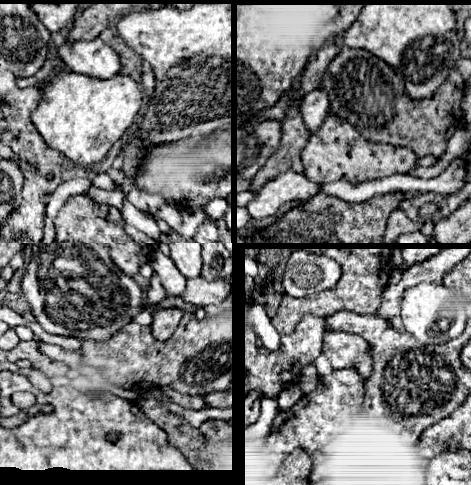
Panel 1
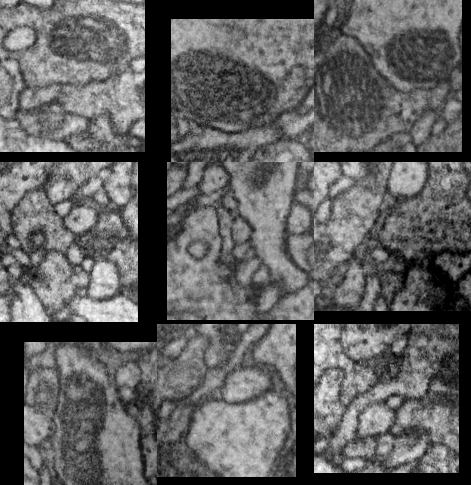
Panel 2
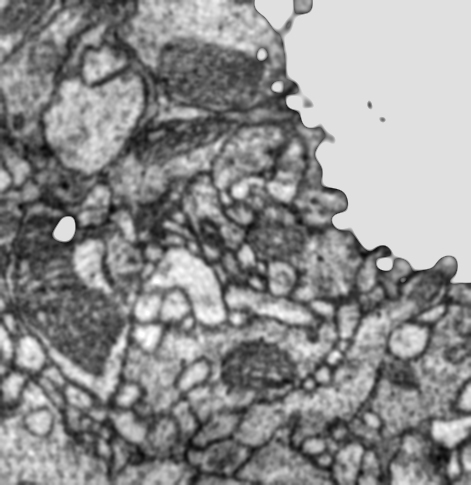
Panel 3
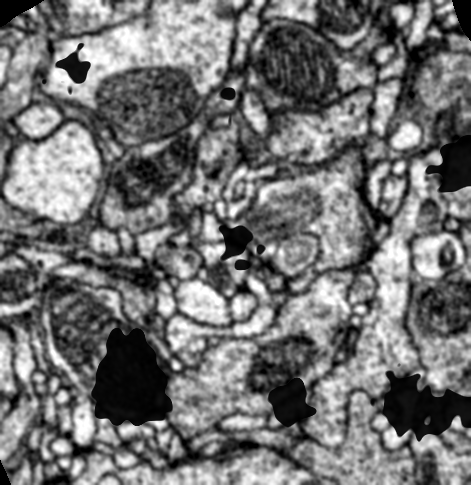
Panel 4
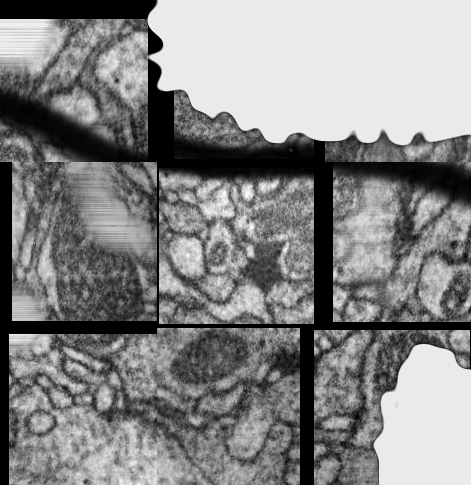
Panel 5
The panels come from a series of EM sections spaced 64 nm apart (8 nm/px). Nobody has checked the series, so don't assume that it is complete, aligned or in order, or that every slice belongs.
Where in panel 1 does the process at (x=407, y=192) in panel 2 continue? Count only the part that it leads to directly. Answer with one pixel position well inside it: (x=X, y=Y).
(x=432, y=314)

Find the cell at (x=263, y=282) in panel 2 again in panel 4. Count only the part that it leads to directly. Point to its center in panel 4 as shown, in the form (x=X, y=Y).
(x=157, y=461)

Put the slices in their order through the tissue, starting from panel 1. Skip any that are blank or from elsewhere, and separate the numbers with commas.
1, 5, 4, 3, 2

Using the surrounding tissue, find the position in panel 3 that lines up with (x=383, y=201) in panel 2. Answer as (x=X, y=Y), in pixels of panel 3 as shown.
(x=381, y=371)

